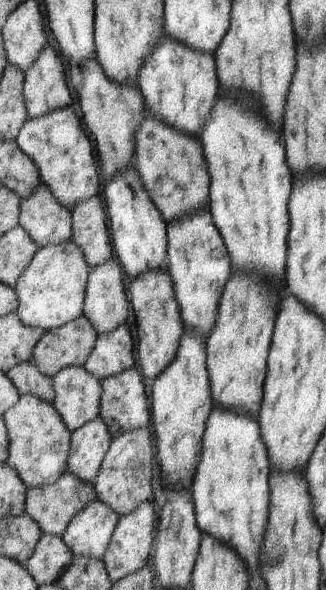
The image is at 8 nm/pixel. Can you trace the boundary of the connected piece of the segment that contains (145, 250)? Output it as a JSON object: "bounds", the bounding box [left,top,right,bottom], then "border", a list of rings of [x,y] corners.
{"bounds":[104,166,168,281],"border":[[[132,166],[110,183],[105,184],[104,198],[108,204],[108,213],[111,215],[116,256],[127,271],[129,281],[134,281],[149,271],[161,271],[163,268],[167,270],[168,222],[147,192],[138,171]]]}

